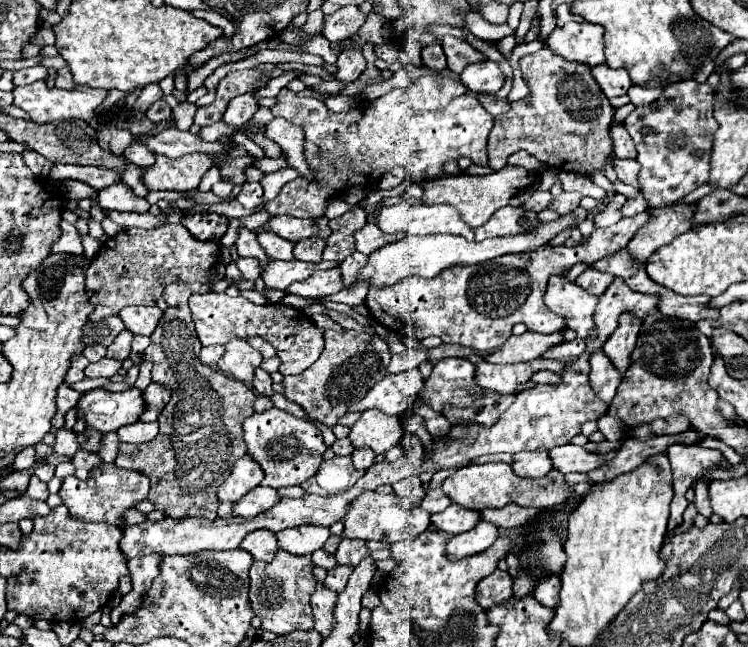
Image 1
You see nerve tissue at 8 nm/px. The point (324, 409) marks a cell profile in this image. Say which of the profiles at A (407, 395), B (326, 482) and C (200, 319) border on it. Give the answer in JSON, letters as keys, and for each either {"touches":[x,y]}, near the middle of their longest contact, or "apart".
{"A":{"touches":[367,391]},"B":"apart","C":{"touches":[314,362]}}

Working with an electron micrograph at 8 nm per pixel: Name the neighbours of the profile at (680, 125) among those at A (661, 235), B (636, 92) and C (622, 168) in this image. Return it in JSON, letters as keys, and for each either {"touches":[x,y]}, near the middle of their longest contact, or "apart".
{"A":{"touches":[662,206]},"B":{"touches":[653,101]},"C":{"touches":[638,173]}}

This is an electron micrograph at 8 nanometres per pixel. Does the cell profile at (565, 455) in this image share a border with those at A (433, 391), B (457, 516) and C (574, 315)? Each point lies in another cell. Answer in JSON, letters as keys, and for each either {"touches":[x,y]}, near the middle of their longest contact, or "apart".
{"A":"apart","B":"apart","C":"apart"}

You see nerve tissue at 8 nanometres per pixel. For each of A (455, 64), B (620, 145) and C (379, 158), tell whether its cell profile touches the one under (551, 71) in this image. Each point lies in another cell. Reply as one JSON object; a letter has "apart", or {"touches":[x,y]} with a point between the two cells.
{"A":"apart","B":{"touches":[610,138]},"C":{"touches":[487,142]}}

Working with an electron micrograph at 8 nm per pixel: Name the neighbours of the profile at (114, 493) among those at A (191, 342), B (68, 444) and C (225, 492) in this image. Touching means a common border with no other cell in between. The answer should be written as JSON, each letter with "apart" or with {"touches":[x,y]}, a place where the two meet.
{"A":{"touches":[138,471]},"B":"apart","C":"apart"}

